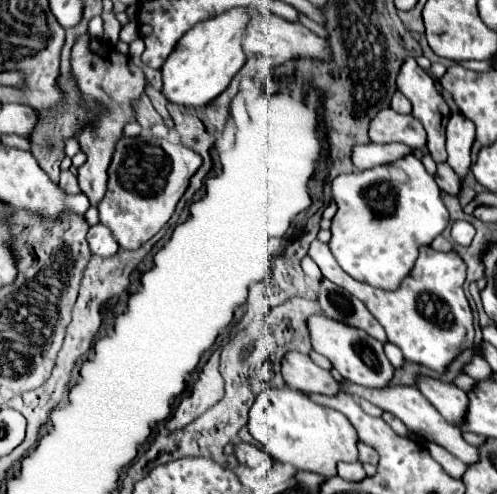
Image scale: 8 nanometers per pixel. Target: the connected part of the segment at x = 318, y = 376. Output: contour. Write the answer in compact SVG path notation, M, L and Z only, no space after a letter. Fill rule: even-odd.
M300 352L286 354L286 358L282 360L282 376L288 388L298 390L302 394L336 396L340 392L340 386L332 378L332 374L316 366L310 356Z

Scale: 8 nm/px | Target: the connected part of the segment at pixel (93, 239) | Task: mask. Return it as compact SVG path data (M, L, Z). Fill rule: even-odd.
M102 224L92 226L86 234L86 240L88 240L92 254L96 256L112 258L118 252L118 244L114 244L114 238L110 236L110 232L106 232L106 228L102 228Z

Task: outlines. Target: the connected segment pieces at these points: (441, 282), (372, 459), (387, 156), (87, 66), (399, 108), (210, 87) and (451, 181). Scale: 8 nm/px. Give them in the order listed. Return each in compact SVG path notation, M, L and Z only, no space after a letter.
M314 240L314 244L308 250L308 256L318 264L322 274L330 282L348 290L352 296L366 304L366 308L386 330L388 340L402 350L408 362L430 368L436 374L444 374L450 362L464 348L472 348L474 344L472 310L464 294L466 264L456 252L436 252L430 246L420 248L420 256L414 268L402 280L400 288L394 292L386 292L350 278L334 260L330 246L320 240Z
M358 442L358 450L360 450L360 454L358 454L358 460L364 464L364 462L370 462L370 464L378 464L378 454L370 448L370 446L366 446L366 444L362 444L362 442Z
M362 144L362 146L354 146L354 154L352 154L352 162L358 170L368 170L374 166L382 166L382 164L390 164L396 162L408 154L412 154L414 150L408 148L406 144Z
M84 34L78 38L74 50L72 50L72 72L78 82L78 88L82 90L88 104L102 102L106 106L106 114L100 114L96 118L98 126L92 128L90 124L82 126L78 132L78 140L82 146L82 152L88 156L88 160L78 168L78 186L88 196L90 206L96 206L98 200L106 194L106 168L110 164L110 156L114 152L114 140L122 136L124 124L134 120L132 102L140 98L140 94L146 88L146 76L144 72L128 58L116 52L116 46L110 44L104 38L94 38L90 34Z
M400 92L394 94L390 106L392 106L392 110L396 110L396 112L400 112L400 114L410 114L410 112L412 112L412 104L410 104L410 100L408 100L406 96L402 96Z
M232 8L222 12L220 16L194 24L176 44L170 60L166 60L166 64L162 66L164 96L170 102L200 108L212 102L220 92L224 92L234 74L246 64L242 34L252 18L254 12L250 8Z
M438 164L438 172L436 172L436 184L440 186L442 192L456 196L460 192L460 180L458 176L454 176L454 170L450 168L450 164Z

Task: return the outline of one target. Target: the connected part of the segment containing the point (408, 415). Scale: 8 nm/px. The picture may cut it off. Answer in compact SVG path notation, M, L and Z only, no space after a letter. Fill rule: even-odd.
M346 382L346 384L342 386L342 390L344 390L344 392L350 392L350 394L356 394L356 396L360 396L360 398L366 398L366 400L370 400L372 404L380 406L384 412L394 414L396 418L400 418L400 420L406 424L406 428L408 428L412 434L418 434L418 436L420 436L422 440L426 440L426 442L436 442L436 444L440 444L440 446L446 448L450 454L454 454L456 458L460 458L466 466L472 466L472 464L478 462L478 448L470 446L470 444L462 438L462 430L456 428L456 426L452 426L452 424L448 424L448 422L434 410L434 406L420 394L418 388L414 388L414 386L394 386L394 388L392 388L392 386L386 386L386 388L378 390L378 392L374 392L374 390L368 390L368 388L356 388L354 384Z

